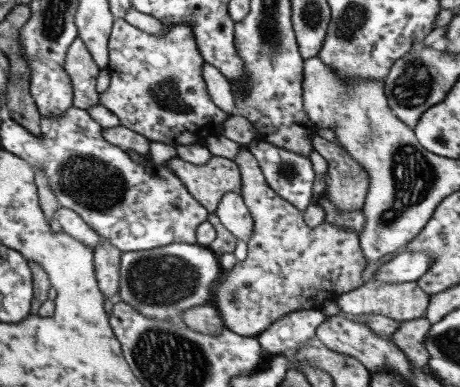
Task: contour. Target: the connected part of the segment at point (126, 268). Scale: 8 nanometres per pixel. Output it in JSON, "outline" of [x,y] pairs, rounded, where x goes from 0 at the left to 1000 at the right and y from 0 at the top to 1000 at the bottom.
{"outline":[[[450,568],[426,592],[426,630],[372,628],[317,649],[261,656],[257,775],[285,788],[302,811],[339,827],[391,835],[391,811],[435,786],[459,786],[463,739],[480,705],[470,656],[450,633],[467,615]]]}

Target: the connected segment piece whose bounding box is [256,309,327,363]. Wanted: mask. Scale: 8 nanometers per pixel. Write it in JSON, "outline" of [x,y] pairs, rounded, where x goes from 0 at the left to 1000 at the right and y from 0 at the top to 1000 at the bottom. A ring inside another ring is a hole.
{"outline":[[[663,798],[624,806],[596,827],[580,850],[557,868],[570,904],[570,935],[624,902],[650,904],[652,889],[676,876],[685,866],[685,850],[709,822],[696,798]]]}

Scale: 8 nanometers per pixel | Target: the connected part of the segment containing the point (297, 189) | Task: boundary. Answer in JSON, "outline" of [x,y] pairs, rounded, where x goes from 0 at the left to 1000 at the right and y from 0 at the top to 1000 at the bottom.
{"outline":[[[546,359],[533,377],[561,419],[580,481],[646,543],[654,548],[663,543],[674,519],[683,517],[676,504],[680,429],[672,406],[626,390],[622,382],[593,377],[563,359]]]}

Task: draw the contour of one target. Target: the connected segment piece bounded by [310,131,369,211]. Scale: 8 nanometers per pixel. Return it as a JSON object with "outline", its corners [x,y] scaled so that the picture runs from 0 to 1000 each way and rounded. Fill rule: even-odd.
{"outline":[[[674,346],[678,388],[713,421],[711,512],[739,545],[785,540],[800,488],[800,455],[789,432],[763,408],[711,346]]]}

